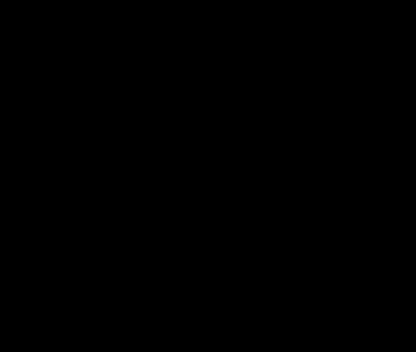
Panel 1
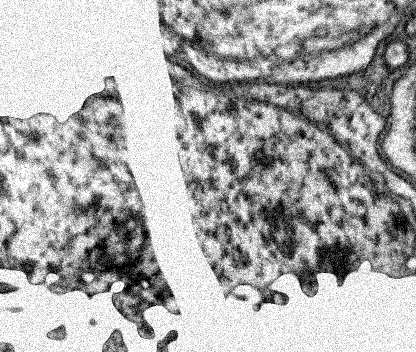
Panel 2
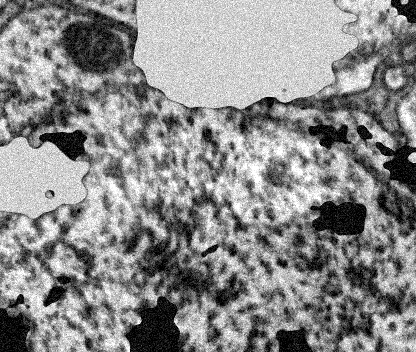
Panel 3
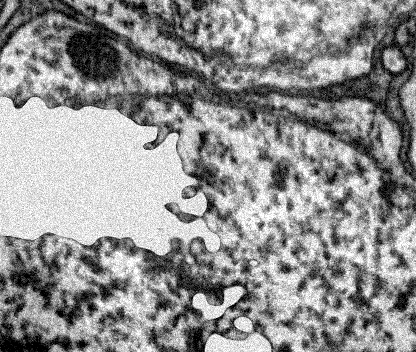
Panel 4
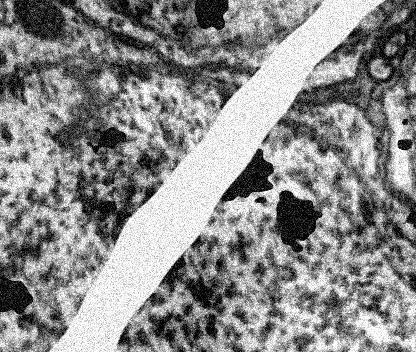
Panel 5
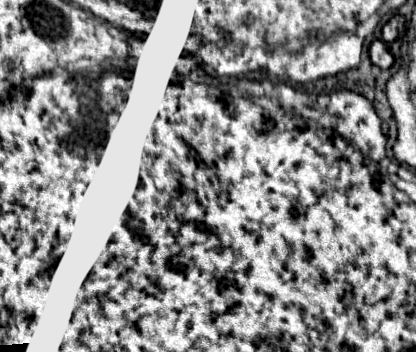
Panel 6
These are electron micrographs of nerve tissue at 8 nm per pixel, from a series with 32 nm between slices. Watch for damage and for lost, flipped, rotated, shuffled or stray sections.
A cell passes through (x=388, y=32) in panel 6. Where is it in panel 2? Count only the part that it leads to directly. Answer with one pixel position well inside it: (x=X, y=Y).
(x=414, y=26)

